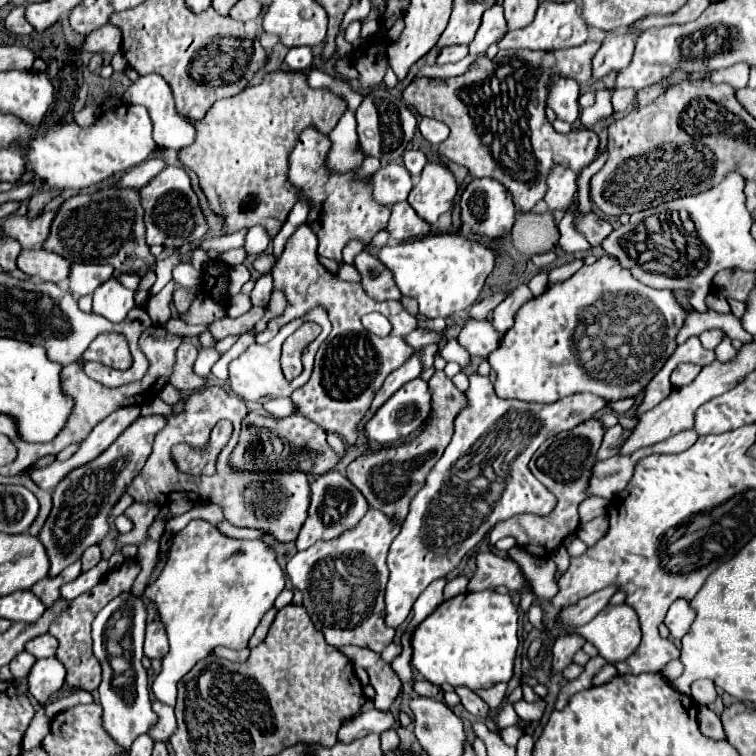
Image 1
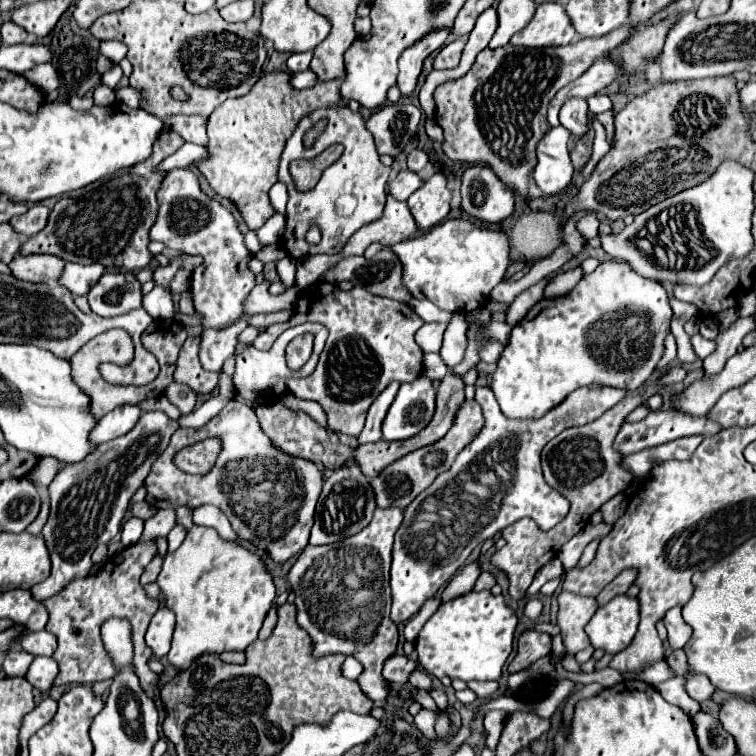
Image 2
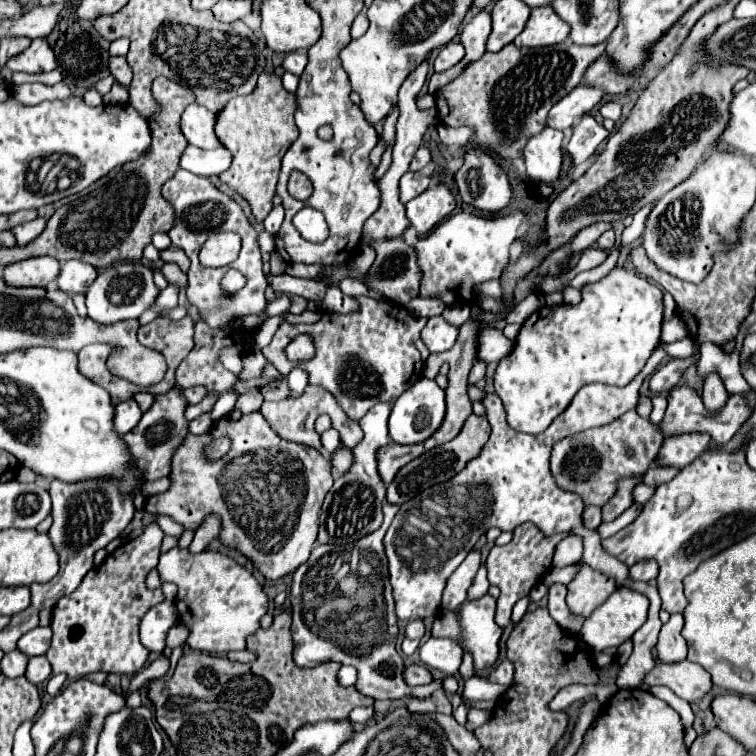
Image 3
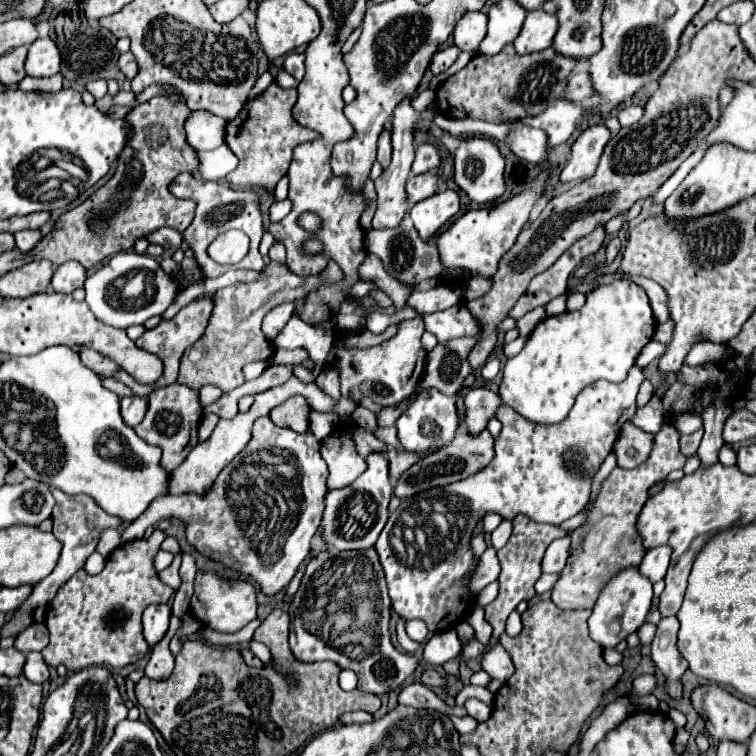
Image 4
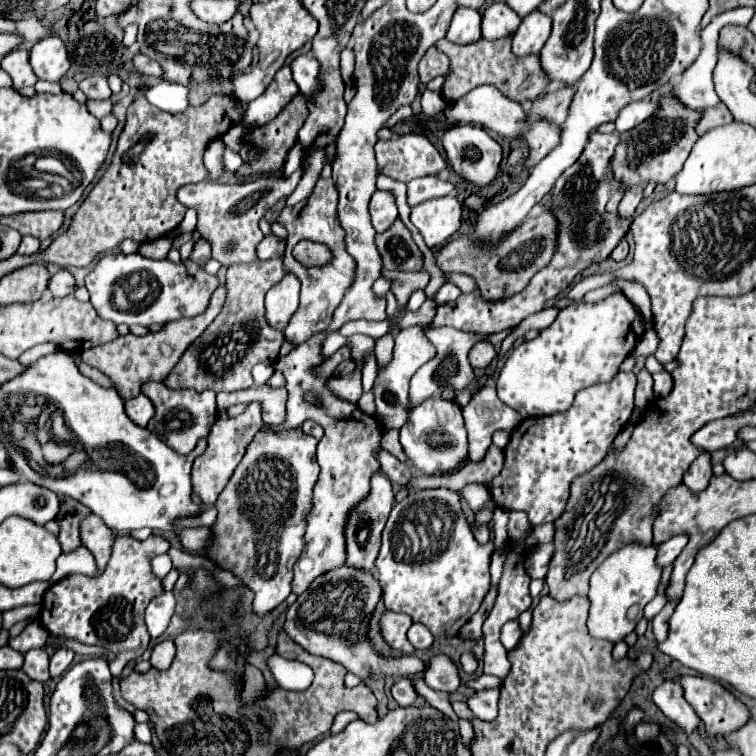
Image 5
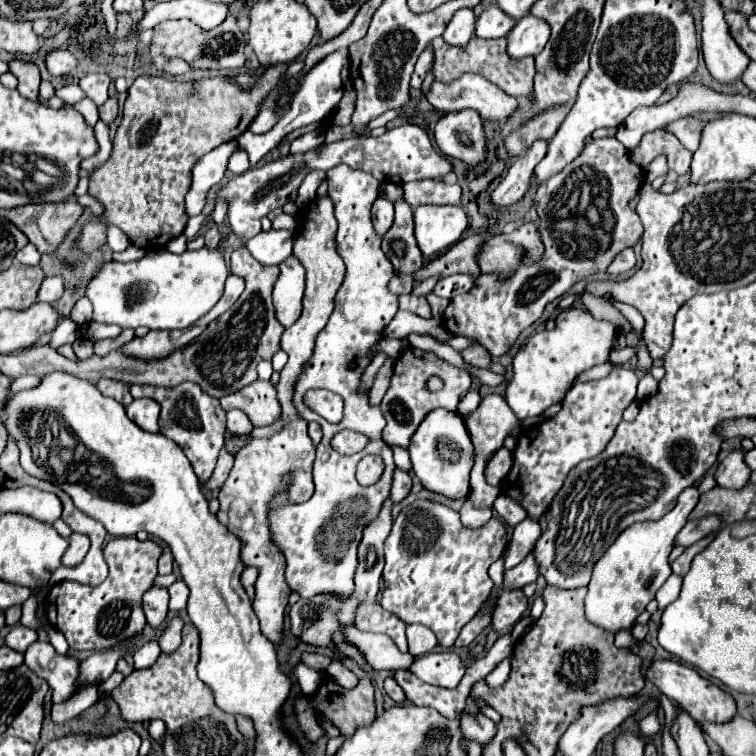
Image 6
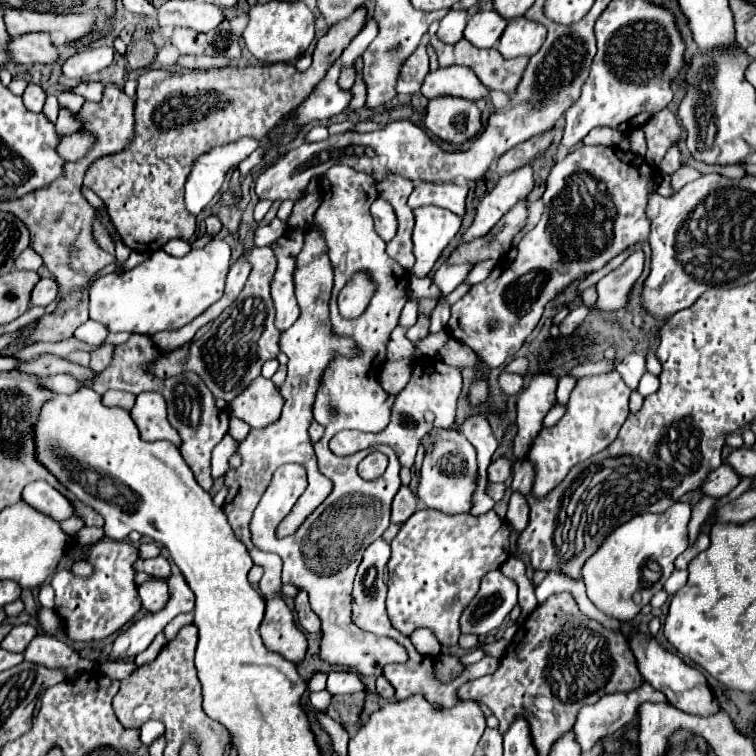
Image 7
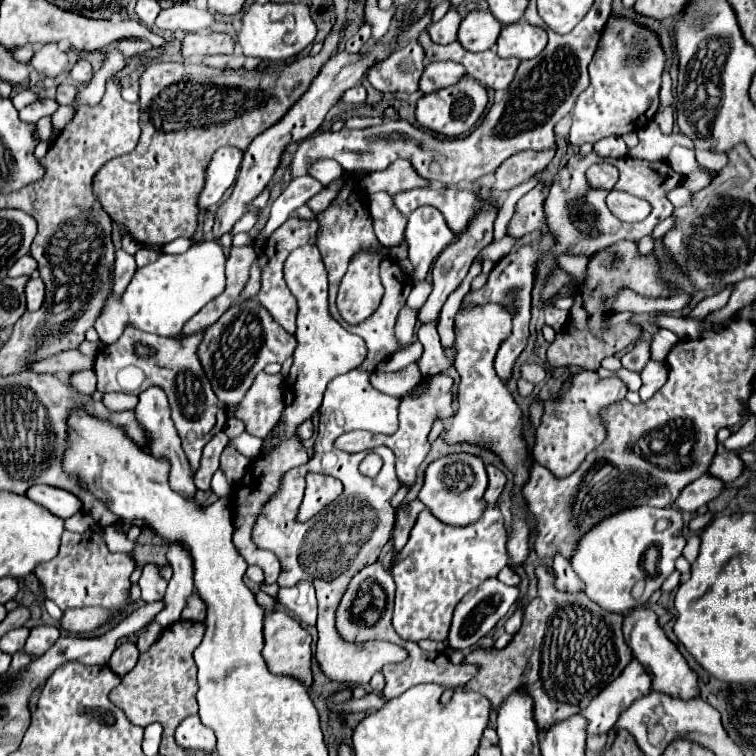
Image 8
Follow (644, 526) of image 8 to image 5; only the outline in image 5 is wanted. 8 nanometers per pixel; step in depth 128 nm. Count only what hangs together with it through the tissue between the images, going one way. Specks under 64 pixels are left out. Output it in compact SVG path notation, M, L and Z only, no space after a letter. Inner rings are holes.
M704 454L692 464L692 468L684 474L684 484L692 494L702 492L708 486L708 480L712 476L712 466L710 466L710 454ZM630 542L612 552L592 574L590 578L590 610L588 610L588 632L594 638L604 638L610 642L620 642L624 640L643 617L643 609L656 596L658 586L660 586L660 576L662 570L656 564L656 554L658 554L658 544L640 544L640 542ZM632 604L638 604L640 612L636 619L630 620L627 616L628 609Z

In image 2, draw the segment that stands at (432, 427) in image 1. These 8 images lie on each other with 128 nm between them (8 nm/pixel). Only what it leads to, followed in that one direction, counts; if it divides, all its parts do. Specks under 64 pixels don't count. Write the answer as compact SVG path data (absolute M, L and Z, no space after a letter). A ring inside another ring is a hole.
M466 400L462 404L460 412L456 414L452 430L442 440L438 440L436 444L430 444L430 446L424 446L416 452L410 452L402 460L392 462L388 468L384 468L384 472L380 476L376 476L372 480L372 488L374 488L374 494L376 494L378 506L380 508L396 506L396 508L404 510L422 490L426 490L434 482L434 478L440 472L446 472L446 468L452 466L452 460L456 460L458 452L462 452L464 446L470 444L476 438L476 434L480 432L482 426L484 426L484 416L482 416L480 404L476 404L476 400Z

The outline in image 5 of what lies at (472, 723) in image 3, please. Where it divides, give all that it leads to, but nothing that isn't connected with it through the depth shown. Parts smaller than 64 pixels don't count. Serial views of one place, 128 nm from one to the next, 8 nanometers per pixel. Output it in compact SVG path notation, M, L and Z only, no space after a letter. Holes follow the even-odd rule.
M414 677L414 690L418 692L418 696L422 696L430 706L434 706L436 710L440 710L444 716L448 716L450 720L458 721L459 718L454 714L452 710L452 704L450 704L450 694L448 692L436 692L432 690L430 686L427 686L422 677Z

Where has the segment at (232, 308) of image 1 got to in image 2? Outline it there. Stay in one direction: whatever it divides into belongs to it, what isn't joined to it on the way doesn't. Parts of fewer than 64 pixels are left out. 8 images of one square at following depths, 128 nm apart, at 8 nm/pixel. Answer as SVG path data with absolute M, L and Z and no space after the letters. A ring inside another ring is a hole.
M264 280L257 284L244 302L245 314L271 313L283 309L293 310L299 298L300 288L291 287L281 295L271 295L268 291L272 282Z

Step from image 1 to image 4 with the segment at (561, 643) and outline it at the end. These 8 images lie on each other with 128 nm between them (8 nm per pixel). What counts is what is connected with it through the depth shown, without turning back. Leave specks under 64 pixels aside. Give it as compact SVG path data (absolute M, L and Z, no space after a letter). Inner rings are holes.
M666 418L660 432L654 434L654 444L652 444L652 452L650 452L648 460L632 470L624 470L624 468L616 466L608 474L608 478L602 482L600 492L592 500L592 506L586 514L586 522L578 528L580 536L588 544L576 544L576 530L570 534L572 548L570 548L568 564L564 566L558 582L552 588L552 602L558 608L568 608L568 610L592 608L604 582L614 572L620 572L622 568L640 564L646 550L642 544L636 544L636 540L638 540L636 522L638 522L638 516L640 516L646 500L650 498L648 490L654 484L664 482L672 470L684 468L688 458L680 452L678 440L680 440L680 432L672 424L672 420Z

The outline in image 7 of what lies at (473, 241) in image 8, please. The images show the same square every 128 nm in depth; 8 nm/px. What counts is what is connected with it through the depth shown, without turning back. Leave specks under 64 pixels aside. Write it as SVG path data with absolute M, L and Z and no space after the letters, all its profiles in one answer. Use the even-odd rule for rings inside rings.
M522 166L518 172L500 178L496 188L488 192L476 206L476 218L472 226L462 234L460 244L468 244L472 240L484 238L496 226L496 222L512 208L512 204L526 198L532 188L534 188L534 180L530 166Z

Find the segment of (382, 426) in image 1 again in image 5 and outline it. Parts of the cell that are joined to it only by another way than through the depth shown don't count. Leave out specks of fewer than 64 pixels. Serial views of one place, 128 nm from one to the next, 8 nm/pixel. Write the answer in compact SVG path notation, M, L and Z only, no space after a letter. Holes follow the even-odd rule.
M432 396L410 412L408 424L400 430L400 442L412 464L426 476L444 476L468 464L468 436L462 420L462 408L456 402Z

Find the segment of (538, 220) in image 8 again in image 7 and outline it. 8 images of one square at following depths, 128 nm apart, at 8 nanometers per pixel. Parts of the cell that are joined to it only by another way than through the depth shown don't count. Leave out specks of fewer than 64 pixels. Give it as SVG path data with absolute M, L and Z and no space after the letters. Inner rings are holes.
M520 200L494 228L488 236L480 238L480 240L474 240L470 244L464 244L460 246L450 262L452 264L462 264L462 262L472 262L472 264L478 264L482 260L488 260L488 258L502 258L510 246L512 246L512 240L514 236L526 226L526 200Z

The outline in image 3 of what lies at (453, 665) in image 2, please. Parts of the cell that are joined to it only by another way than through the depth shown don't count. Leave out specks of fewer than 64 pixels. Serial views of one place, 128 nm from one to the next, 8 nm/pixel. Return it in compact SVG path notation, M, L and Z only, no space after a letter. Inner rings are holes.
M484 596L480 600L472 600L466 602L460 610L460 616L456 616L450 610L442 610L442 614L434 620L432 626L432 636L448 636L448 638L456 638L456 642L470 650L474 656L474 668L478 672L486 672L488 668L492 668L498 662L498 640L502 636L502 628L494 622L494 612L496 612L496 600L492 596Z

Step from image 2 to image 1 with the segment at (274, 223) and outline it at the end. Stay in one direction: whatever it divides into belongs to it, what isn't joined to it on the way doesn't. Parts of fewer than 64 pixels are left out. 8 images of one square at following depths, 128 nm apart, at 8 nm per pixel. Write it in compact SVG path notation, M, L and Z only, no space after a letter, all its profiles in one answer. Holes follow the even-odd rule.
M252 226L248 236L246 236L246 246L244 248L248 250L248 254L258 256L268 248L270 242L272 242L272 236L268 236L268 232L262 226Z

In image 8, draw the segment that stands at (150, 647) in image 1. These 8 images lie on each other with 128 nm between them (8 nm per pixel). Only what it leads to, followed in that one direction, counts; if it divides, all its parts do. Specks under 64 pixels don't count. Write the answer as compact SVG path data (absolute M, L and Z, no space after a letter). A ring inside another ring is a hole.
M146 564L140 576L140 588L144 602L156 602L164 598L166 592L166 580L160 576L160 570L156 564Z

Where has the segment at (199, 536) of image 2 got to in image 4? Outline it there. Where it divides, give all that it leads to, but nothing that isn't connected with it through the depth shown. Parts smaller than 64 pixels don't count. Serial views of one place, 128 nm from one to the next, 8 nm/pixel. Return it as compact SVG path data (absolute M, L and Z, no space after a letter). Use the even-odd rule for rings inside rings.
M160 550L156 556L154 556L154 567L156 572L160 572L172 564L174 559L174 555L170 554L170 552L164 552L164 550ZM198 572L194 582L194 596L190 612L208 628L218 632L238 632L250 620L256 618L256 590L252 584L242 580L222 580L214 572Z

